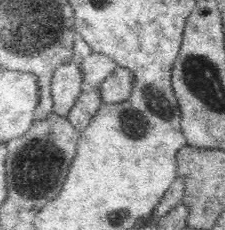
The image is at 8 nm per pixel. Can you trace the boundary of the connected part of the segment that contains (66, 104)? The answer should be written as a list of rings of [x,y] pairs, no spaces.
[[[74,58],[57,67],[51,86],[53,112],[67,118],[79,94],[84,89],[80,60]]]

